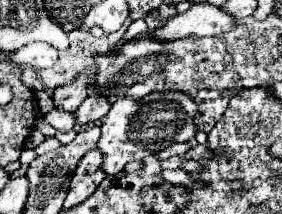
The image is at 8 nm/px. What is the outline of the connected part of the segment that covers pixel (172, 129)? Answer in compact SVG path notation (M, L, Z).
M154 91L154 93L148 93L142 99L118 99L116 103L112 103L108 115L102 117L102 137L98 141L98 149L104 153L102 169L108 175L116 175L130 161L140 161L140 159L146 159L146 157L154 157L158 151L162 151L164 147L168 147L172 143L190 141L198 131L196 125L194 125L196 113L198 113L196 101L184 91L180 91L180 93L178 91Z

